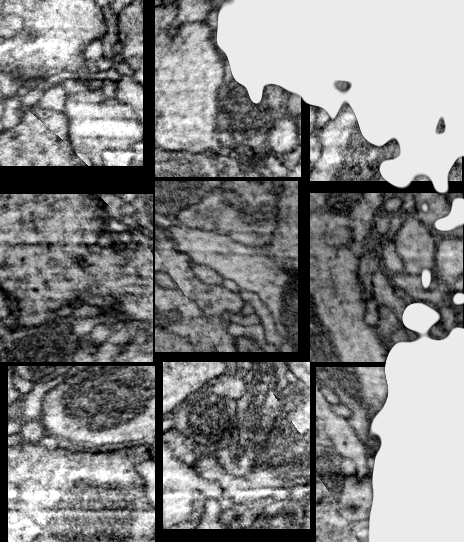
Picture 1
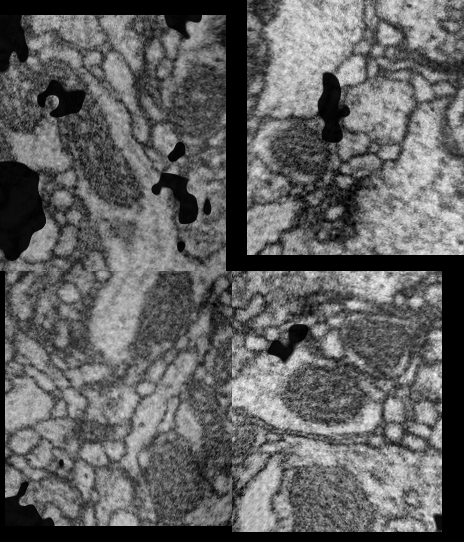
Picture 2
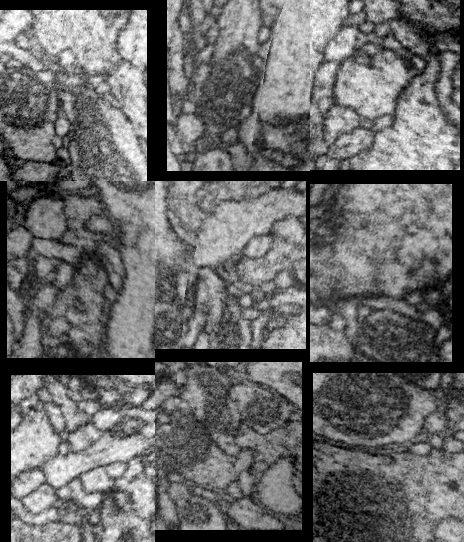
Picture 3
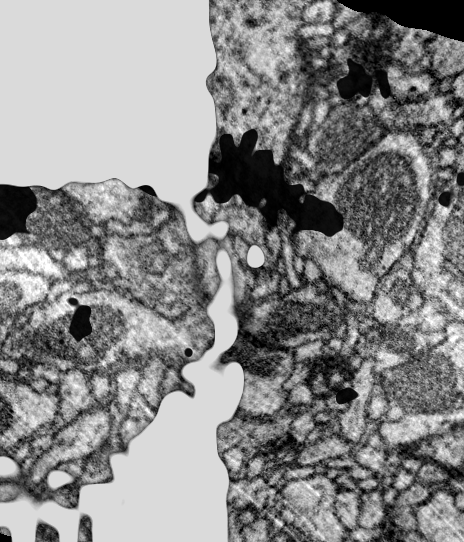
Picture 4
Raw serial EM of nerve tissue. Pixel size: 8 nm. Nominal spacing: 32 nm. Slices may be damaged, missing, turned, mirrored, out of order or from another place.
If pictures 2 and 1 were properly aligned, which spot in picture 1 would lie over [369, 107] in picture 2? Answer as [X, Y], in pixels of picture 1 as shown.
[104, 120]

